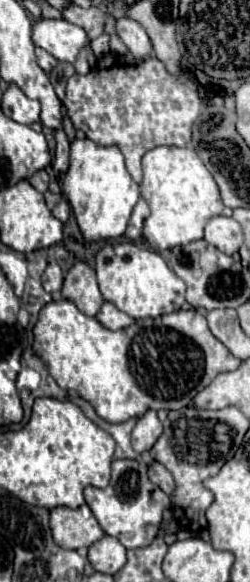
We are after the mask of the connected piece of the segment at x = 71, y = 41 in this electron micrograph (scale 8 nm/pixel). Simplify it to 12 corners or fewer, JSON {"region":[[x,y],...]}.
{"region":[[65,19],[33,23],[33,43],[73,63],[87,33]]}

